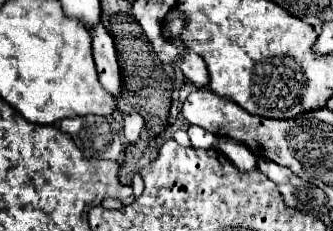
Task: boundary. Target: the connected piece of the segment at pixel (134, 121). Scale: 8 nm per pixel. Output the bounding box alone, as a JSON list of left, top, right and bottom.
[122,112,144,142]

